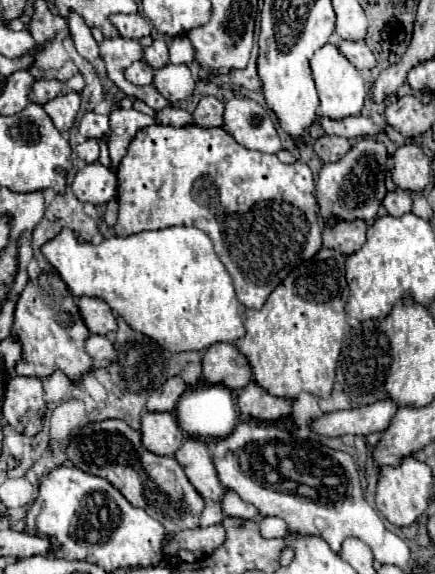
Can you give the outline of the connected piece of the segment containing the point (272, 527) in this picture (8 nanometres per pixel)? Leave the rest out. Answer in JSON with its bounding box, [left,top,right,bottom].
[258,518,288,538]

